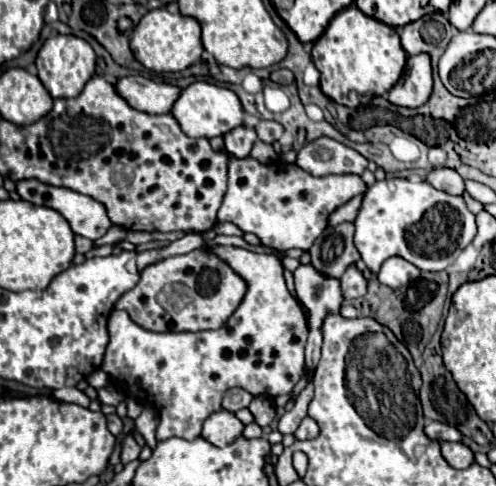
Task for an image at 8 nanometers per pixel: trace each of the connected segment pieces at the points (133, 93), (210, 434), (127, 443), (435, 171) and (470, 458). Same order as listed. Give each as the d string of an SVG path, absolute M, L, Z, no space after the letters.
M141 75L121 77L115 83L117 93L137 111L145 113L169 113L171 103L175 103L175 95L179 89L169 83L155 83Z
M217 411L203 425L203 439L215 447L227 447L243 433L243 423L229 411Z
M129 435L129 437L125 437L125 441L123 441L123 453L121 453L121 461L123 461L123 463L129 463L129 461L139 459L141 451L143 451L143 447L139 447L139 445L135 443L135 439Z
M433 167L431 173L427 175L427 181L441 191L447 191L451 195L463 195L465 185L463 185L463 177L449 167Z
M441 443L441 453L445 461L455 469L467 469L475 463L473 451L465 443Z

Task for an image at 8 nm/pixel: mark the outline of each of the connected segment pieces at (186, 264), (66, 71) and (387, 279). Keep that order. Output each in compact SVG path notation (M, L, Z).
M197 249L147 267L139 283L119 297L115 309L125 311L137 325L149 331L219 329L241 303L245 289L245 281L225 261Z
M55 35L55 37L49 37L39 49L35 67L37 67L37 77L41 79L41 83L51 93L53 99L75 97L79 95L79 91L95 71L95 51L87 41L75 35Z
M389 257L389 259L381 265L381 271L377 273L377 279L379 279L383 285L395 289L395 287L401 287L403 283L409 283L411 279L417 279L419 273L421 273L421 271L419 271L413 263L405 261L403 257Z

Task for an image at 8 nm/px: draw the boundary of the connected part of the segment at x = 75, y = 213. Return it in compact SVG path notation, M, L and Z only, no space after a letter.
M21 179L17 181L17 193L21 195L21 199L29 201L29 203L35 203L35 205L45 205L45 207L51 207L55 211L59 211L67 223L71 225L71 231L75 235L81 235L81 237L87 237L87 239L97 239L101 237L101 233L107 233L109 227L113 227L109 215L107 215L107 209L103 203L95 201L93 197L89 195L83 195L83 193L77 193L73 189L67 189L67 187L55 187L55 185L47 185L47 183L41 183L37 179Z

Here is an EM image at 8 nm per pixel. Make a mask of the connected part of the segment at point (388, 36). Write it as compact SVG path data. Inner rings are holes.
M355 5L345 7L331 19L327 31L315 41L311 57L321 73L321 91L345 107L357 107L377 95L385 95L399 81L407 59L397 31L363 15Z

